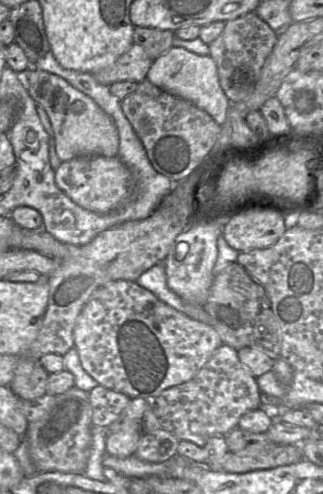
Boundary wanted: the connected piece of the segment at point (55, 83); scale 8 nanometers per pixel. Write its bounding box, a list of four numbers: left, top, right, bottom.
[21,67,119,162]

